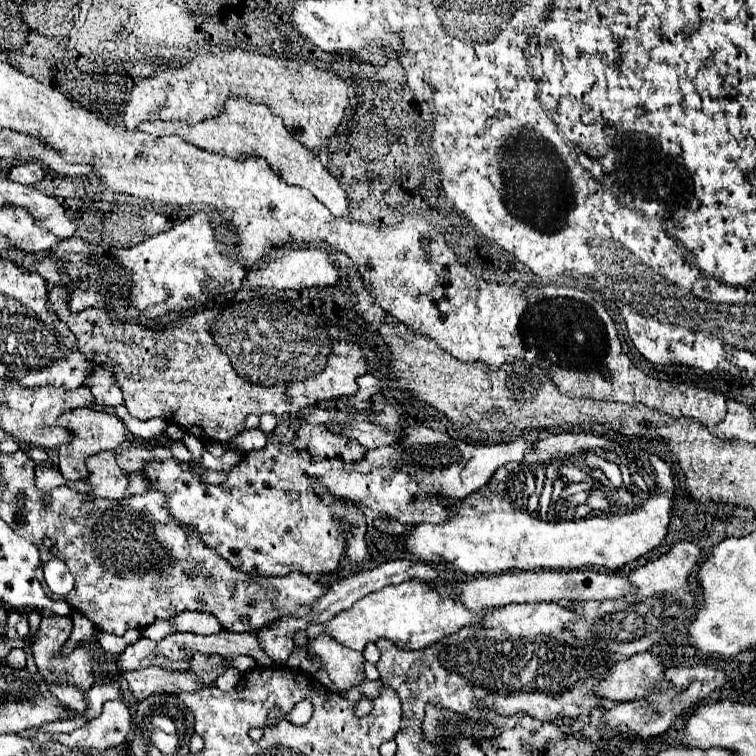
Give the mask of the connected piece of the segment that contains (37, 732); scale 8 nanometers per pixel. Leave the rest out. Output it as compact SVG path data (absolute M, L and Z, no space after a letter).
M107 701L99 717L91 719L85 727L75 729L73 733L47 733L41 729L25 729L23 737L37 743L61 743L69 749L73 747L91 747L91 749L107 749L117 747L125 741L131 731L131 711L123 701Z

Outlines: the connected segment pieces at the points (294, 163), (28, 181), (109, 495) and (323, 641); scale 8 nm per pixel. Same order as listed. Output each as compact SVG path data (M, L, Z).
M231 99L225 105L225 113L217 119L207 119L199 125L183 125L183 123L163 123L163 121L149 121L139 127L145 127L147 133L153 133L157 137L161 135L179 135L185 141L191 141L193 145L199 145L205 151L229 155L233 159L243 157L263 157L269 167L285 179L289 185L305 187L309 189L335 217L349 217L351 207L347 203L347 193L341 189L341 185L335 181L335 177L321 165L317 155L309 149L305 149L293 135L285 129L283 121L271 113L267 105L255 105L241 99Z
M29 161L23 165L11 167L7 173L7 179L15 181L15 183L23 183L23 185L33 185L33 183L41 181L43 175L45 175L43 169L39 165L35 165L35 161Z
M103 451L87 457L89 477L85 483L91 487L87 493L91 499L121 499L127 489L127 477L119 469L115 453Z
M327 635L317 637L311 643L311 649L319 655L323 669L327 671L329 679L341 693L365 681L365 671L363 671L365 659L361 651L351 651Z

